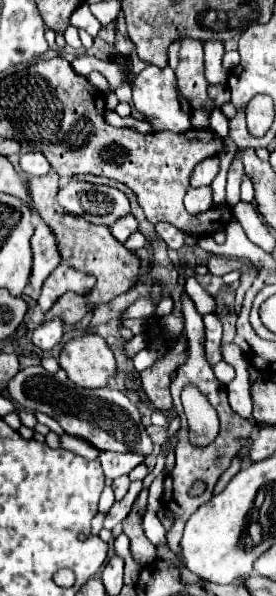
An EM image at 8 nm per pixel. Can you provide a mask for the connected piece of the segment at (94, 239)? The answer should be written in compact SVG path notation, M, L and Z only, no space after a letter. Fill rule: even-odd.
M42 176L42 178L30 178L28 182L28 190L30 196L34 200L34 208L38 210L40 218L54 230L54 234L58 236L58 250L62 254L62 260L86 274L92 274L96 278L96 286L94 290L86 296L86 298L78 298L78 294L64 294L54 306L52 310L46 314L46 320L60 316L66 324L76 324L78 320L84 318L86 312L90 312L94 306L106 304L112 298L124 294L134 282L138 282L138 274L140 274L140 262L138 256L134 252L130 252L126 246L122 246L106 226L96 226L86 222L84 218L78 218L70 212L66 212L58 200L58 176Z

